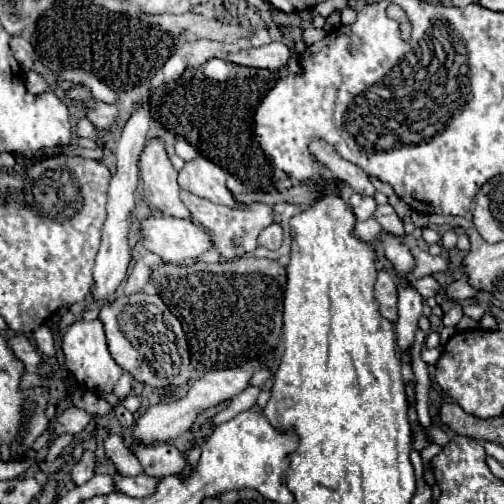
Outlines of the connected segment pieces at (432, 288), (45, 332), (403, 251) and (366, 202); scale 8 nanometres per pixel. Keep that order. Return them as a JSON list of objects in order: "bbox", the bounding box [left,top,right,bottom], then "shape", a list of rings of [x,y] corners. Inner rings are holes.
[{"bbox":[409,277,441,299],"shape":[[[421,277],[421,279],[413,279],[409,283],[423,299],[429,299],[429,297],[435,297],[441,289],[441,285],[433,279],[433,277]]]},{"bbox":[33,325,55,357],"shape":[[[41,325],[39,329],[33,331],[33,341],[35,341],[37,349],[39,349],[43,355],[47,355],[47,357],[55,357],[53,335],[51,335],[51,331],[49,331],[45,325]]]},{"bbox":[385,235,413,275],"shape":[[[385,235],[385,255],[393,263],[393,267],[403,275],[413,269],[413,255],[411,251],[397,239],[395,235]]]},{"bbox":[347,193,377,221],"shape":[[[353,193],[353,195],[347,199],[347,203],[349,203],[349,207],[351,207],[351,211],[353,211],[353,215],[355,215],[357,221],[369,219],[369,217],[375,213],[375,209],[377,209],[375,199],[373,199],[373,197],[367,197],[367,195],[357,195],[357,193]]]}]

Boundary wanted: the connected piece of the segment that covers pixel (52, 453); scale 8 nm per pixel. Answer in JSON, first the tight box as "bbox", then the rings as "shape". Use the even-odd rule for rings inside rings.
{"bbox":[46,434,74,460],"shape":[[[65,434],[58,437],[54,441],[53,445],[50,447],[47,453],[46,460],[56,459],[66,447],[71,445],[73,439],[74,439],[74,436],[70,434]]]}

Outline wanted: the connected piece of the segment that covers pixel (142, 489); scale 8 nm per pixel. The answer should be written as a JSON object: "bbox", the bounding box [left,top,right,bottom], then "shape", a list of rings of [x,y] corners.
{"bbox":[113,473,159,497],"shape":[[[115,473],[113,481],[115,481],[115,491],[117,493],[129,495],[129,497],[145,497],[145,495],[151,495],[155,491],[155,485],[157,485],[159,479],[153,479],[153,477],[143,475],[143,473],[135,475],[135,477]]]}

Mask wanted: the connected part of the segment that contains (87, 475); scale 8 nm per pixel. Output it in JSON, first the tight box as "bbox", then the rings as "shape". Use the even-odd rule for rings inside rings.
{"bbox":[71,451,97,485],"shape":[[[85,451],[83,457],[75,463],[75,467],[71,471],[71,479],[75,481],[75,485],[87,483],[95,475],[95,463],[97,463],[95,453],[93,451]]]}

